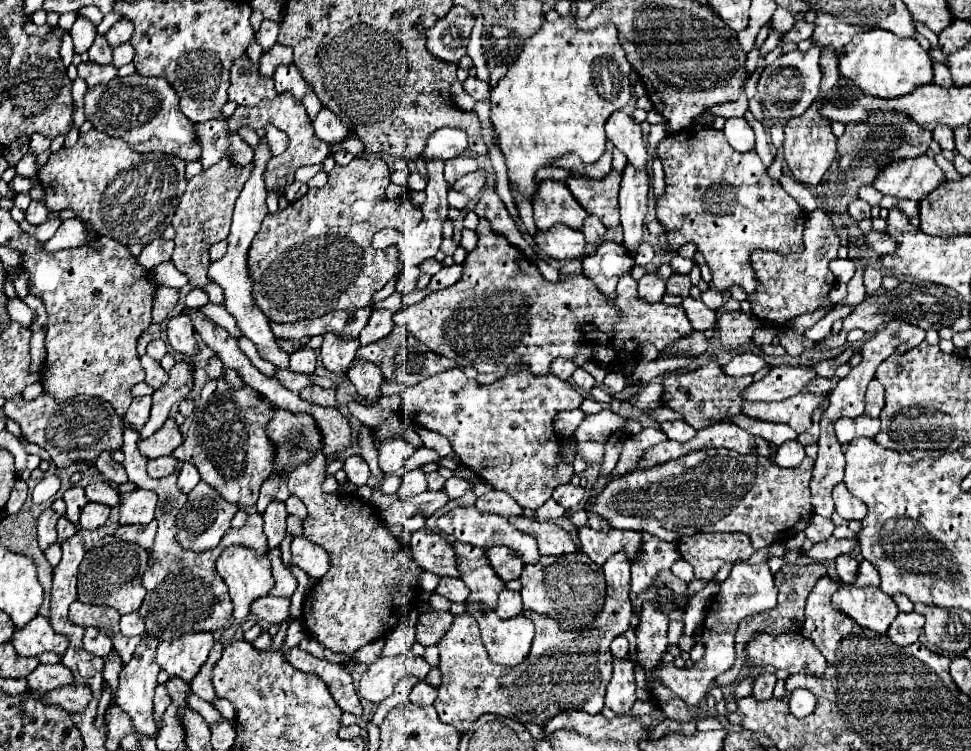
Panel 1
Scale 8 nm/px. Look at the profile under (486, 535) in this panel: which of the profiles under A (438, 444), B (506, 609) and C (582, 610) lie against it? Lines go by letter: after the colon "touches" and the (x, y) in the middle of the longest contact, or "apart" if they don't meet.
A: apart
B: apart
C: touches (534, 563)

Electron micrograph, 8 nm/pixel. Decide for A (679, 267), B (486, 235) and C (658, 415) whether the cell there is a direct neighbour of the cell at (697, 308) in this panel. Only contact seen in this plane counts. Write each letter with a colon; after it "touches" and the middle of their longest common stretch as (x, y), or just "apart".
A: apart
B: touches (686, 317)
C: apart

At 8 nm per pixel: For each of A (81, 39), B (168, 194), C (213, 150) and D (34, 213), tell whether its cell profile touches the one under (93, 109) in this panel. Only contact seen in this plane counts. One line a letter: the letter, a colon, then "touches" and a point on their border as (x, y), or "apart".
A: apart
B: touches (138, 151)
C: touches (196, 142)
D: apart

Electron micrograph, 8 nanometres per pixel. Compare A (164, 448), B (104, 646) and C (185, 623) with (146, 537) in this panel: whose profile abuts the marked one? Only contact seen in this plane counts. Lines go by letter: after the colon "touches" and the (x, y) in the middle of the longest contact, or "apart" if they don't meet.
A: apart
B: apart
C: touches (155, 534)

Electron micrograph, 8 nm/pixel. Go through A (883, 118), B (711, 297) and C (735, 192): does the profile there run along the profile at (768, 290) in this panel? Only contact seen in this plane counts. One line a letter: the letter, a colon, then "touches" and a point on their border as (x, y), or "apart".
A: touches (823, 210)
B: apart
C: touches (777, 253)

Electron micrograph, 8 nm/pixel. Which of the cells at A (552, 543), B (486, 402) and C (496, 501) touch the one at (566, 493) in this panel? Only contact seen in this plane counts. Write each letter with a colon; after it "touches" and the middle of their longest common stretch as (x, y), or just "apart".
A: apart
B: touches (557, 486)
C: apart

